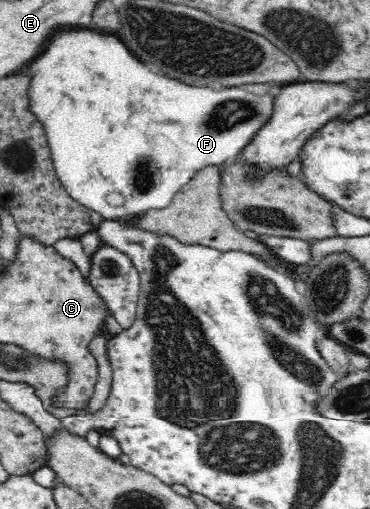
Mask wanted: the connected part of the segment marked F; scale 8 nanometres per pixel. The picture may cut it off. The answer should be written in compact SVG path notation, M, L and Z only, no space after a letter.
M75 28L55 32L46 43L43 53L33 59L28 65L30 84L28 87L28 98L30 112L39 120L43 126L51 149L54 170L60 182L66 188L75 201L78 201L85 208L92 209L104 219L113 220L126 215L142 215L149 210L158 210L167 207L178 193L179 189L189 183L191 178L200 169L207 166L219 166L230 158L238 159L241 150L251 141L251 138L267 123L271 117L273 107L273 95L265 93L263 97L257 97L249 91L243 91L241 86L227 87L227 89L209 89L209 87L191 87L177 79L167 79L163 75L157 75L149 65L135 56L125 42L115 33L107 33L99 29Z

